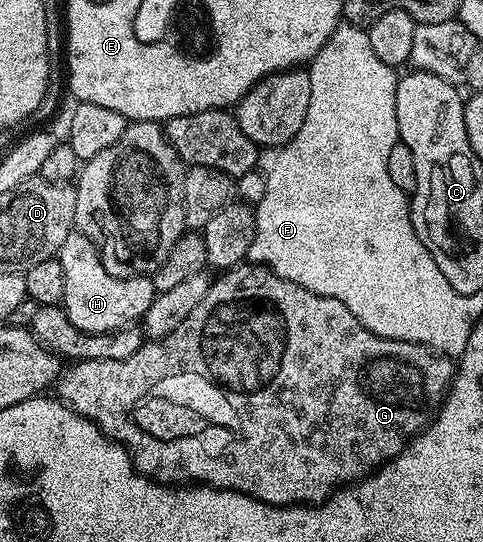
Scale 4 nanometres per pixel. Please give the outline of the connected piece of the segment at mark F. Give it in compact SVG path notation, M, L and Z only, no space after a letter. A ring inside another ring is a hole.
M351 24L337 26L335 32L330 36L330 40L326 40L326 44L322 44L322 48L312 57L312 61L307 63L306 69L310 76L310 108L306 108L306 120L302 120L302 128L298 128L298 136L294 136L294 140L290 140L283 148L260 150L258 170L259 173L264 173L264 195L261 196L260 203L255 203L254 206L256 231L254 240L250 244L248 258L253 263L268 267L278 276L282 276L310 292L330 296L334 300L346 304L346 308L352 306L352 302L360 302L360 298L364 298L364 310L372 310L372 314L380 314L380 310L384 310L384 314L396 314L396 318L392 318L392 326L384 326L384 330L392 330L392 334L396 334L394 340L404 340L404 334L408 334L408 342L413 342L415 338L440 338L440 334L436 334L436 330L432 330L432 322L428 322L428 326L424 326L424 306L428 306L428 310L432 310L432 298L440 298L440 294L448 294L450 286L444 286L444 282L440 282L440 278L436 278L436 270L432 270L434 260L430 256L430 252L426 252L426 248L422 244L422 240L418 240L414 228L408 230L409 224L412 223L409 195L404 194L402 188L398 188L398 184L394 184L394 180L390 180L390 172L386 172L386 160L390 156L390 148L394 148L394 144L400 141L398 118L396 112L384 110L384 106L370 106L370 92L360 90L360 34L364 30L365 27ZM376 186L380 186L380 198L372 198L372 194L376 194ZM344 214L348 214L348 218L352 218L352 222L356 222L356 218L360 218L360 214L364 214L364 242L360 242L360 226L356 226L356 238L352 238L352 226L340 226L340 218L344 218Z

